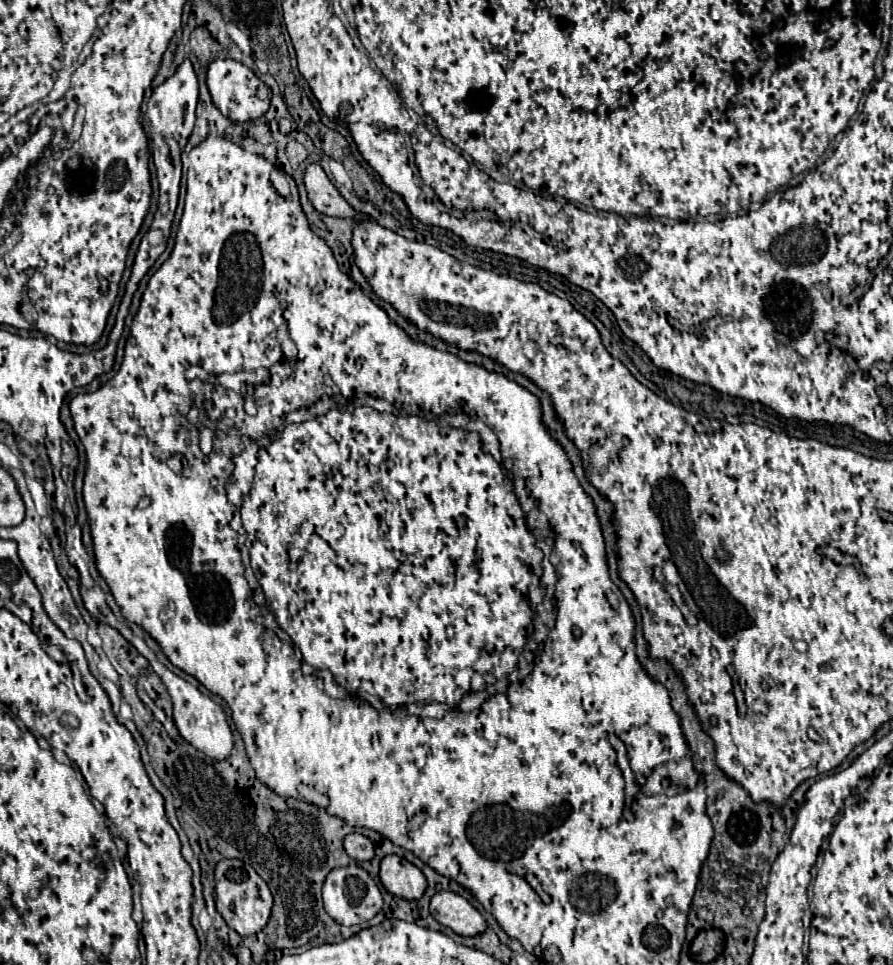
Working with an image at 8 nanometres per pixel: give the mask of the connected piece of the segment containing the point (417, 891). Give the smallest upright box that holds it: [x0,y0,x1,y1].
[379,856,427,900]

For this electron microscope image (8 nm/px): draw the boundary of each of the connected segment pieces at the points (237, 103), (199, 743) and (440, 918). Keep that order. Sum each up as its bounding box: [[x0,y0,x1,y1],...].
[[206,60,271,122],[117,622,233,760],[429,892,487,936]]

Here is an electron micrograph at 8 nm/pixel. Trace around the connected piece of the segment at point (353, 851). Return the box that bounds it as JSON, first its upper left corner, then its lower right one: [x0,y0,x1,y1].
[343,832,375,862]

